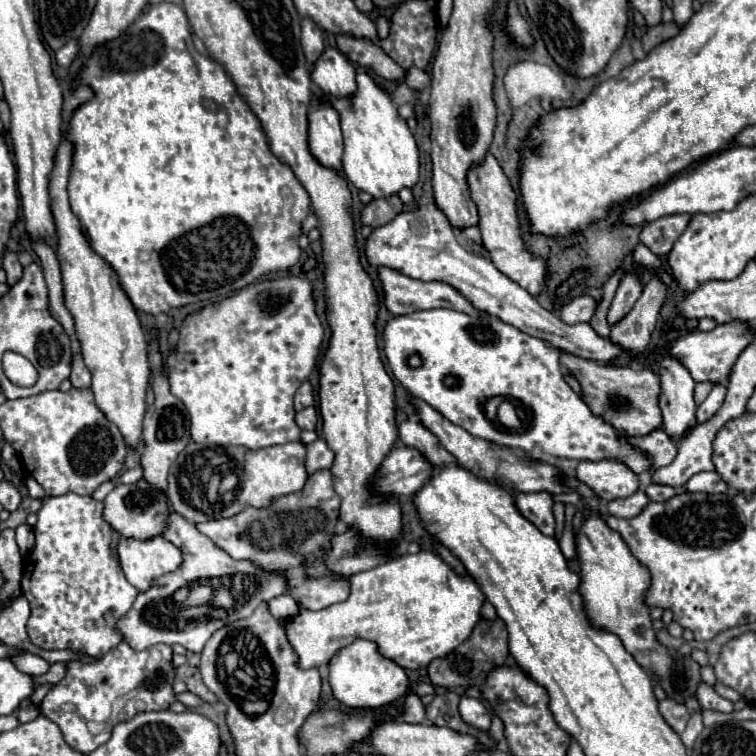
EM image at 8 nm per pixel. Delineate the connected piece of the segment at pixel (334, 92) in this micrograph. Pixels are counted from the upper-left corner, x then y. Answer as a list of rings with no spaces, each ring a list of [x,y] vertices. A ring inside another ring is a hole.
[[[325,49],[317,67],[311,73],[311,79],[323,93],[331,97],[351,97],[357,89],[355,67],[341,55],[337,49]]]

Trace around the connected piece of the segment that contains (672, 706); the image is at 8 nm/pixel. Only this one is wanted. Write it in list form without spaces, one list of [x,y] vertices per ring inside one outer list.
[[[663,699],[659,703],[659,713],[663,715],[663,719],[669,723],[669,727],[681,735],[685,731],[685,725],[689,721],[689,711],[683,703],[673,703],[673,699]]]

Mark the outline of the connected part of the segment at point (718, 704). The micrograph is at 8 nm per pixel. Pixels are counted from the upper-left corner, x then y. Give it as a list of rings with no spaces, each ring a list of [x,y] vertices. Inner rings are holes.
[[[701,683],[701,687],[697,687],[697,701],[699,701],[701,709],[711,709],[711,711],[721,711],[721,713],[733,711],[733,703],[723,699],[721,695],[717,695],[715,689],[709,687],[707,683]]]

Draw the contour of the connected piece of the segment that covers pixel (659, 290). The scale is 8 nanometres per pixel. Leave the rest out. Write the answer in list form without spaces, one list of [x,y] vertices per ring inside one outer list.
[[[653,275],[651,281],[643,287],[643,293],[635,301],[633,309],[611,327],[613,343],[625,343],[625,347],[633,347],[633,351],[645,351],[645,347],[649,347],[651,333],[655,331],[665,297],[667,285],[659,275]]]

